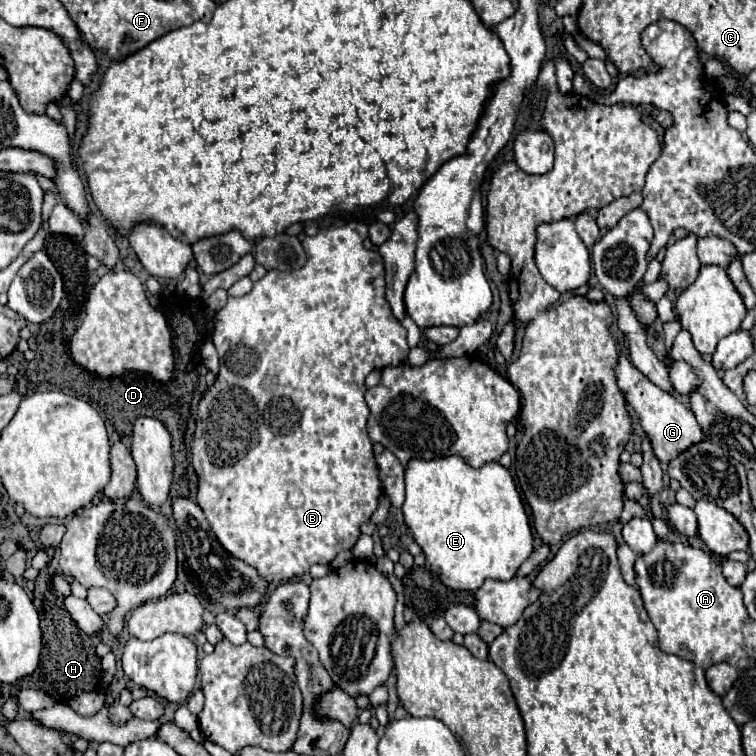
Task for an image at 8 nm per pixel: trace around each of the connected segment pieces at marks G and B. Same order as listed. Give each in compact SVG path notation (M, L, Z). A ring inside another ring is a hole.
M619 354L619 364L615 368L615 374L617 374L617 384L623 390L627 404L635 408L637 416L641 418L641 426L645 428L659 462L669 464L679 454L689 450L693 444L699 444L705 440L705 434L701 432L693 412L687 406L683 406L673 394L663 392L653 382L649 382L645 376L641 376L641 372L637 372L637 368L623 354Z
M349 222L345 226L325 228L311 238L303 240L307 262L301 270L279 272L269 270L259 282L253 284L253 290L241 298L229 298L227 304L215 314L215 330L213 344L219 354L221 370L215 382L203 392L203 398L197 408L197 428L191 442L191 464L199 478L197 504L205 512L211 530L215 532L219 544L233 556L253 566L259 576L269 584L279 584L281 580L301 578L309 572L313 564L329 564L341 550L351 550L359 538L359 526L369 520L369 516L379 506L379 498L383 496L383 482L379 478L379 466L375 462L373 442L367 436L367 418L369 408L365 404L365 376L373 370L383 370L387 366L397 368L403 366L409 354L407 346L407 330L399 324L399 320L389 312L389 304L385 300L385 274L383 260L379 252L371 252L363 246L367 238L367 224ZM297 490L297 504L291 500L291 494Z

